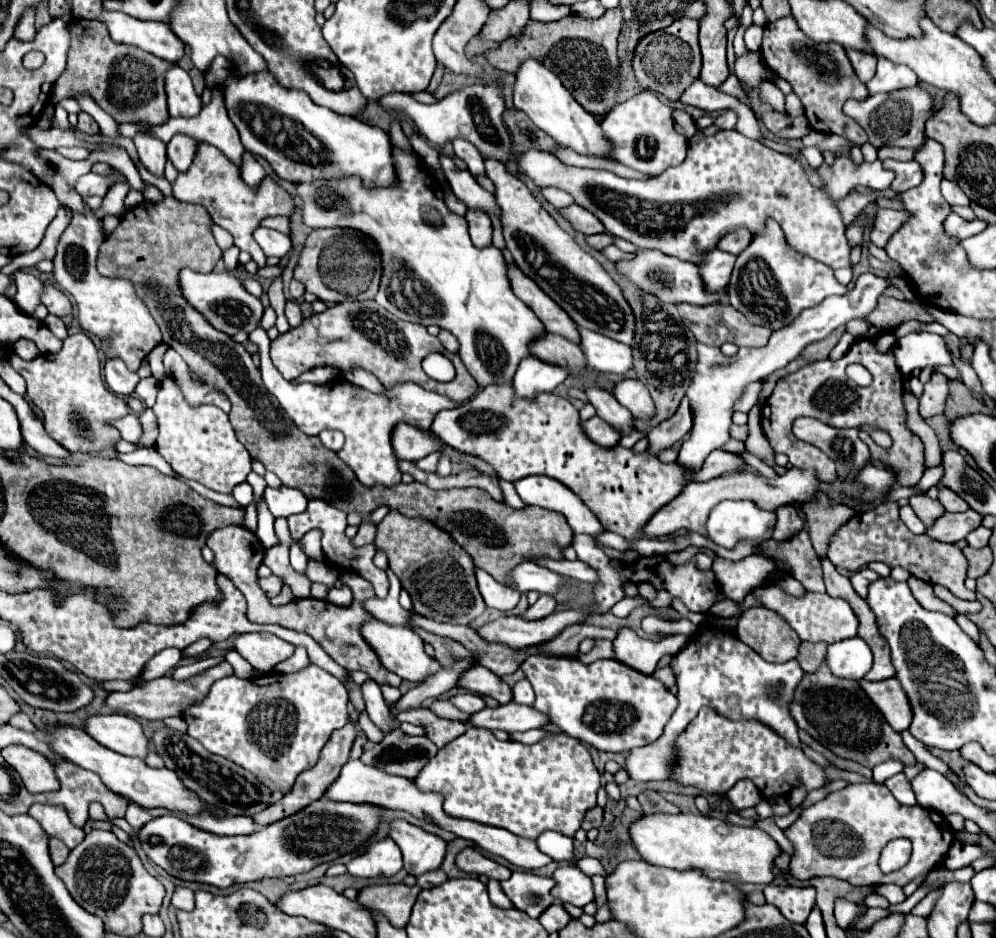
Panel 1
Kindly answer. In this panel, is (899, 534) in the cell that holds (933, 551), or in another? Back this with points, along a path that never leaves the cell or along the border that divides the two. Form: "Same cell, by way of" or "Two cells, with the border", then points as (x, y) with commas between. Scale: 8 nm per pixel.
Same cell, by way of (920, 544)

